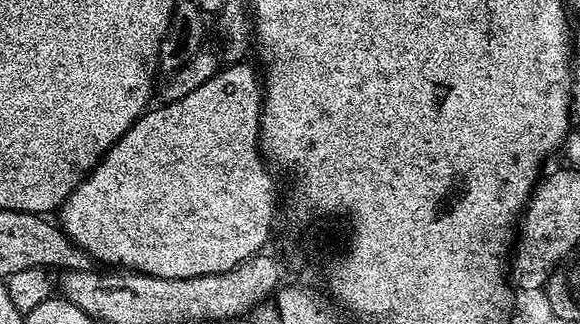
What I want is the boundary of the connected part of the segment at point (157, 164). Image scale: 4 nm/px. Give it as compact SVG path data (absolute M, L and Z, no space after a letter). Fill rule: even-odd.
M235 63L232 67L224 66L213 77L209 77L209 81L201 85L201 89L193 89L193 93L181 97L181 101L163 103L144 111L139 120L103 154L99 164L87 174L86 179L75 186L73 193L69 193L69 197L59 208L57 219L60 219L58 222L64 234L72 243L91 255L96 264L106 265L111 269L139 271L143 275L166 279L223 273L241 265L247 258L260 254L266 248L263 246L266 245L267 238L271 235L271 226L275 223L275 179L271 176L272 168L265 162L259 146L259 117L263 113L264 94L264 84L260 76L259 79L255 76L254 69L247 63Z

